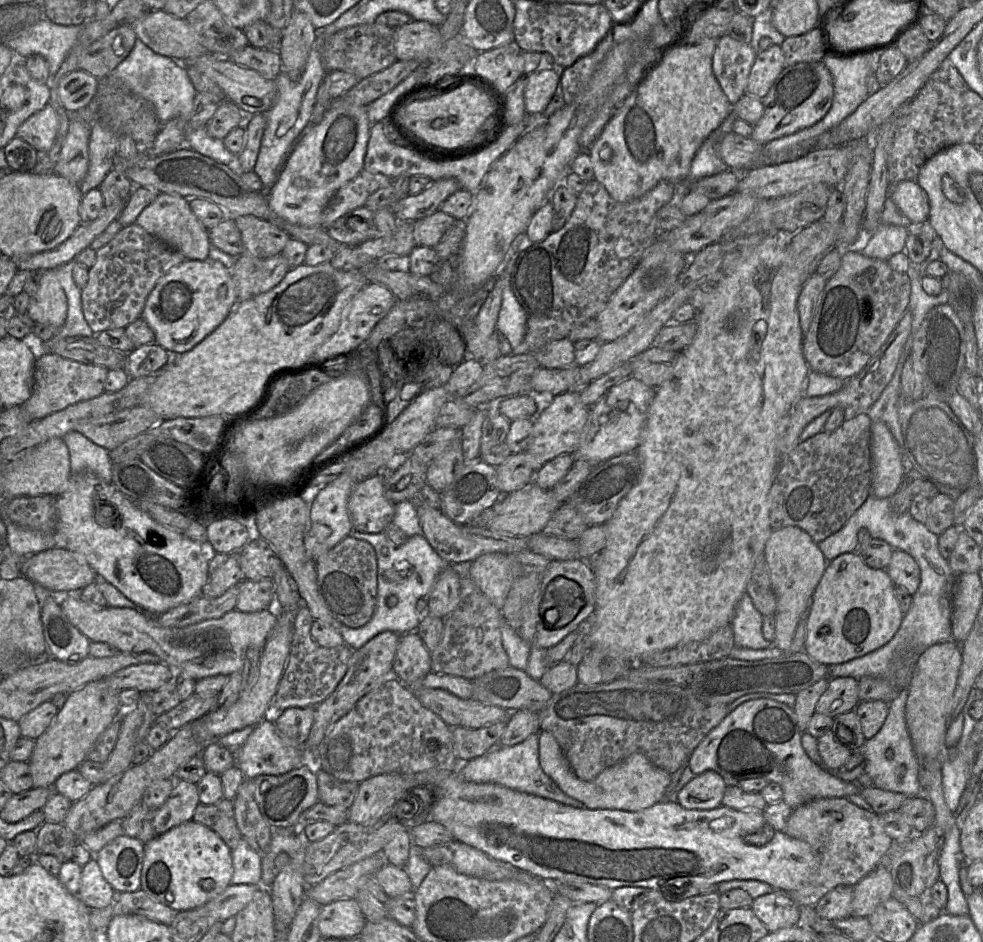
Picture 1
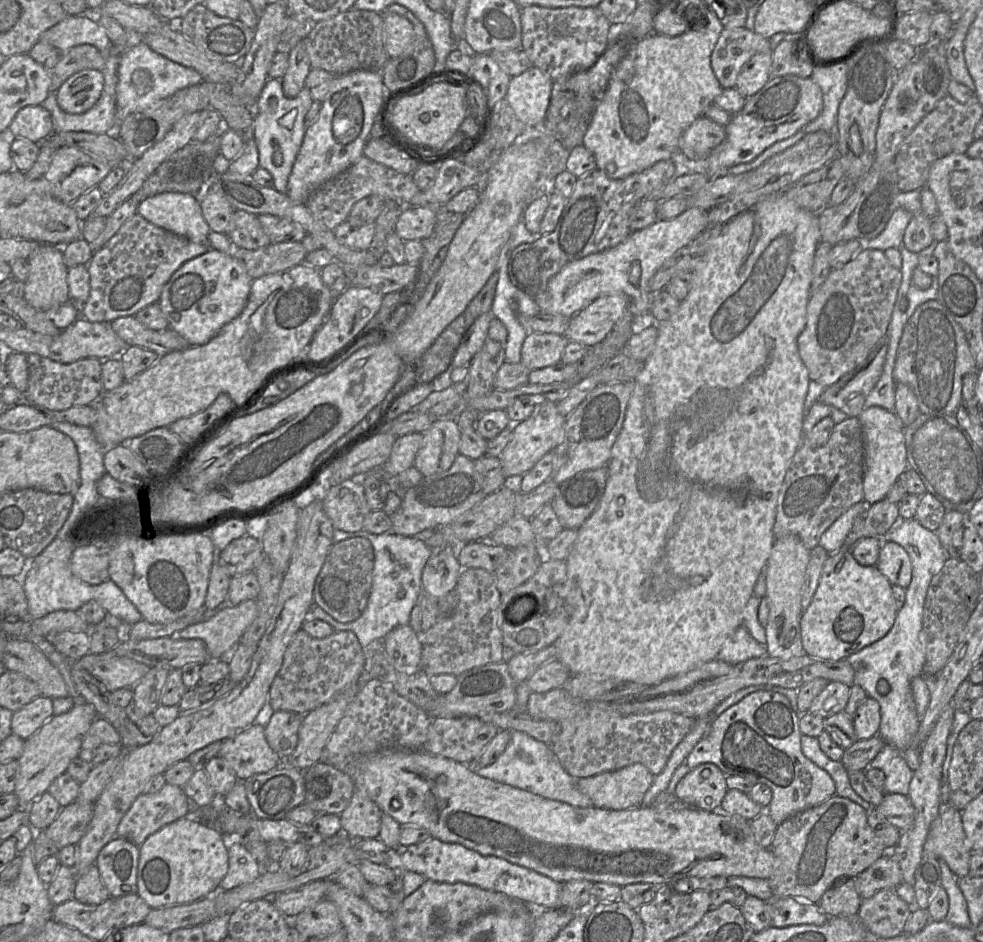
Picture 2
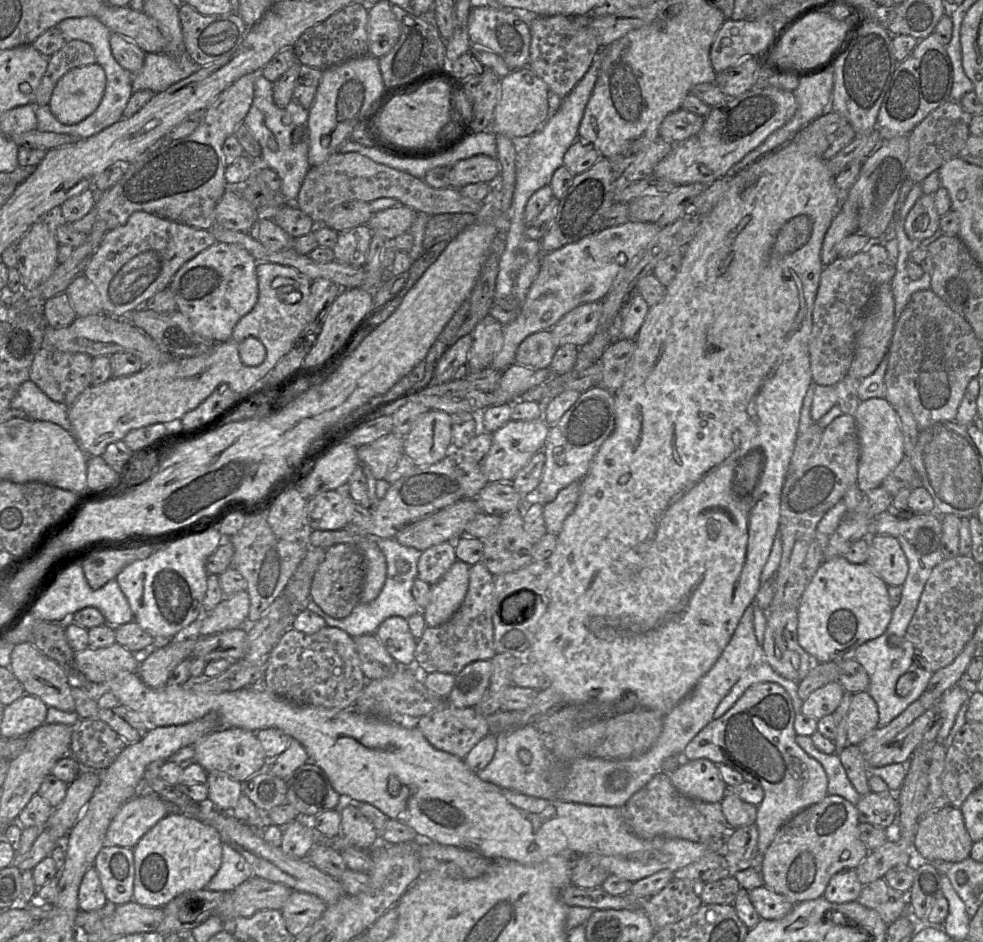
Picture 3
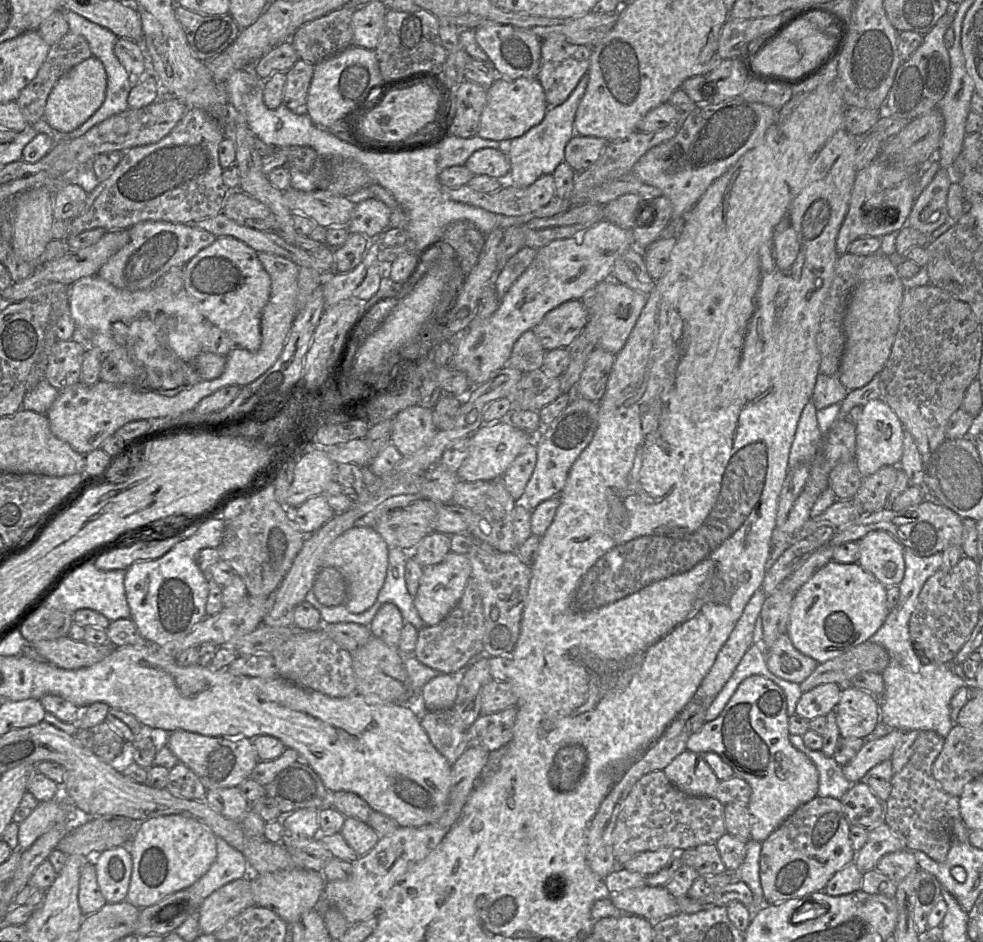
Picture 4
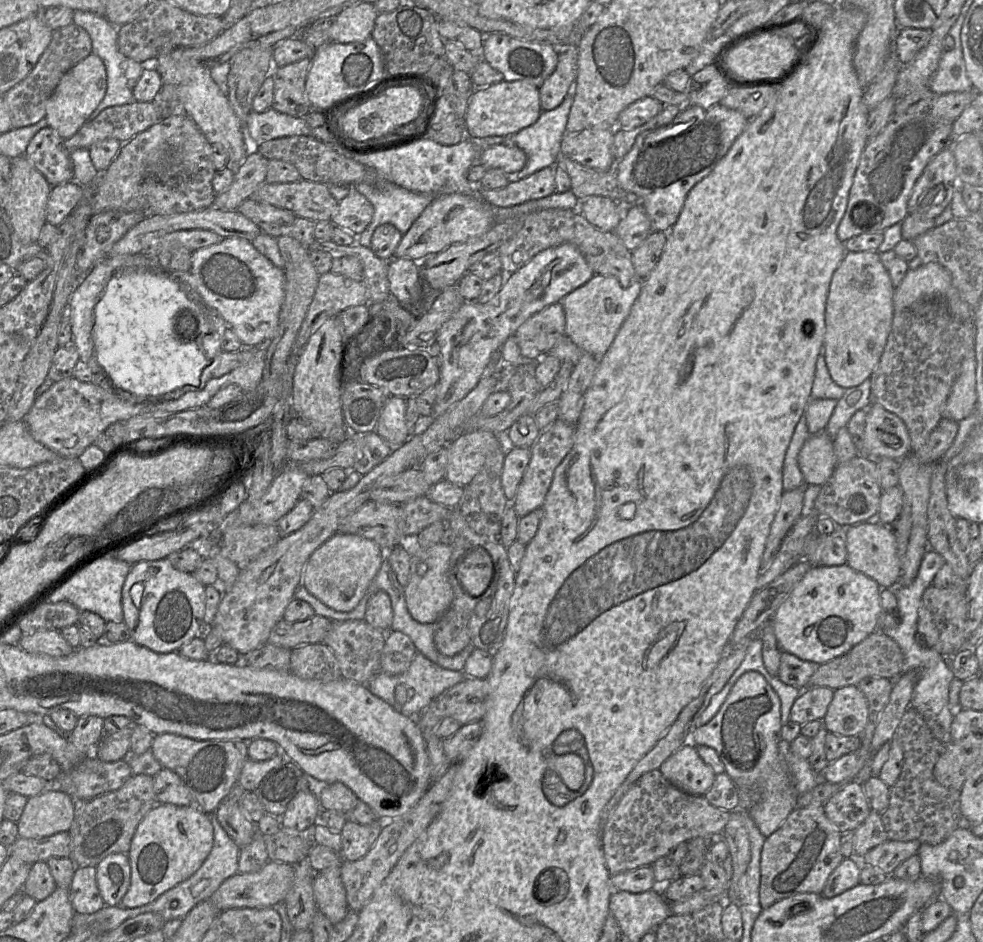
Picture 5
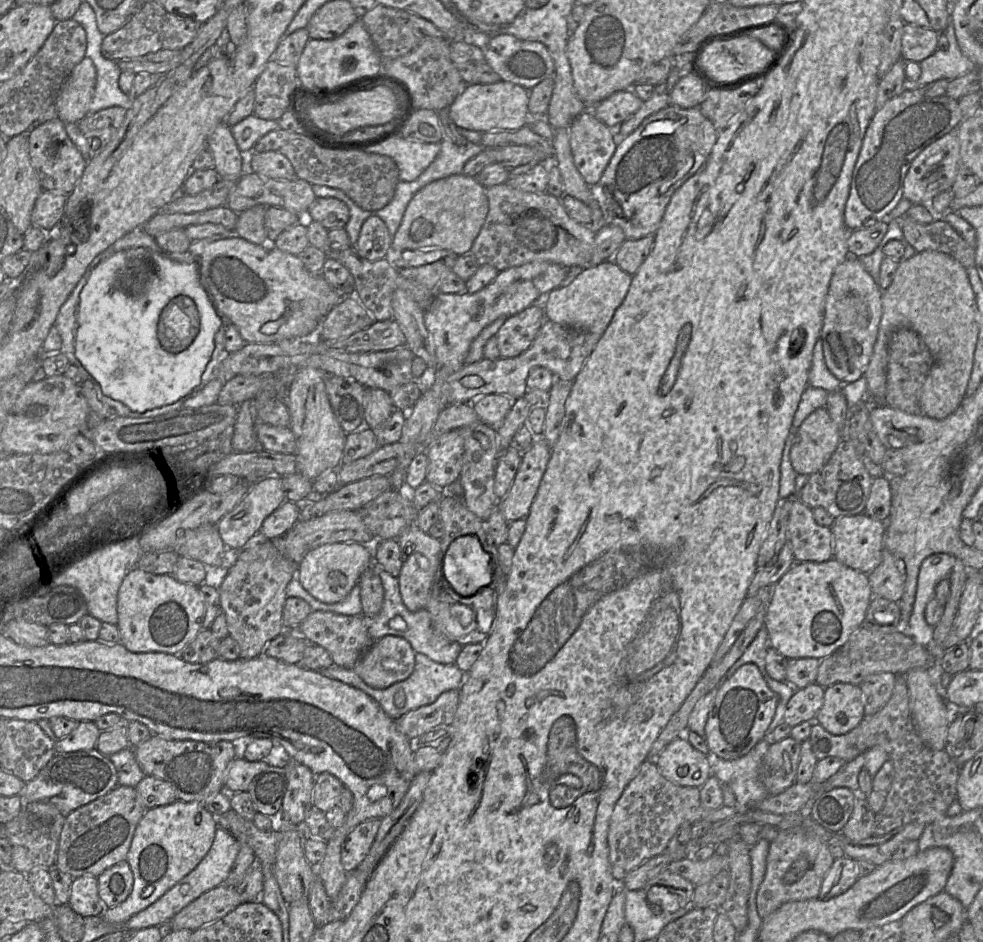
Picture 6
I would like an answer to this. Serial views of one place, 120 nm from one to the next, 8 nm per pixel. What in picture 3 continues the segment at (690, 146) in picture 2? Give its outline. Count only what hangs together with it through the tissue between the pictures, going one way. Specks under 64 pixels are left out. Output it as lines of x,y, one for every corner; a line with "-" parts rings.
680,108
664,118
659,135
670,143
677,143
697,134
703,124
702,116

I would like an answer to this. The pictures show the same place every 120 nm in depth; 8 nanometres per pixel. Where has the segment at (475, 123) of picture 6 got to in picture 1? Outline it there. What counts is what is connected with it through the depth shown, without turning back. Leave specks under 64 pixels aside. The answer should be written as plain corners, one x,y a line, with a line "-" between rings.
558,68
543,69
525,76
524,102
526,113
541,116
553,98
560,82

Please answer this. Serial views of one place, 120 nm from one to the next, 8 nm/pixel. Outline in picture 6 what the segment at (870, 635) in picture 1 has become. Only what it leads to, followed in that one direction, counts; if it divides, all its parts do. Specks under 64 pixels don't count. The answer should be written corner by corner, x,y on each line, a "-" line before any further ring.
837,559
795,562
774,584
764,612
769,645
787,659
822,660
849,638
866,617
873,598
867,574

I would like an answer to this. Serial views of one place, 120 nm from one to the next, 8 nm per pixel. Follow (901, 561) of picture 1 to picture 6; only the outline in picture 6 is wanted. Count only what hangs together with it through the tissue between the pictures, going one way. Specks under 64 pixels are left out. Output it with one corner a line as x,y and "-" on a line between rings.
862,513
836,518
830,529
833,537
833,557
839,562
865,574
872,572
881,563
886,522
874,520

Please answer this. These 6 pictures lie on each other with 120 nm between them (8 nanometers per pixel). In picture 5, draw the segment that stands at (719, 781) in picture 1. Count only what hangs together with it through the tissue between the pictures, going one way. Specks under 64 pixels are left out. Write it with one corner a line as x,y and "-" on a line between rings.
690,742
669,756
659,771
671,784
690,795
705,795
715,780
713,770
703,762

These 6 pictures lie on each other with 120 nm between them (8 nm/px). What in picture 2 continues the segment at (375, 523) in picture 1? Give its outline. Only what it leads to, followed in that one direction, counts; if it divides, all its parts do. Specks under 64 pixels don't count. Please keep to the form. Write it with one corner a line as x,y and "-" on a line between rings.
347,479
320,491
324,512
335,529
346,532
363,530
363,521
370,509
360,483

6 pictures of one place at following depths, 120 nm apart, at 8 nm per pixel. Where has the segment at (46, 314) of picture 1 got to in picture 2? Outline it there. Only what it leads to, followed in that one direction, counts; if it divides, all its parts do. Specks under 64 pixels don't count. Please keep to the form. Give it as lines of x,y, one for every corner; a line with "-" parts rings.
39,244
27,259
29,274
23,298
37,310
45,312
70,301
62,247

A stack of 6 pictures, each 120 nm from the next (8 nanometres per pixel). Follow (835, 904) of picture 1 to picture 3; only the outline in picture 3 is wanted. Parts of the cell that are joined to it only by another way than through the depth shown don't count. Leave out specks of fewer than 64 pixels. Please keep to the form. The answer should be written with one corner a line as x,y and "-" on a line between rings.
855,869
842,870
830,879
823,896
836,904
858,901
862,887

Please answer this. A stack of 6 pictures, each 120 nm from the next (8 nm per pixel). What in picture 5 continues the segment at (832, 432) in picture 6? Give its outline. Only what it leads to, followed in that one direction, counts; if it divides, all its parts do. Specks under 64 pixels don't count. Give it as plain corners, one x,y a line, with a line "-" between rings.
825,431
812,434
798,454
804,484
822,486
836,468
833,438

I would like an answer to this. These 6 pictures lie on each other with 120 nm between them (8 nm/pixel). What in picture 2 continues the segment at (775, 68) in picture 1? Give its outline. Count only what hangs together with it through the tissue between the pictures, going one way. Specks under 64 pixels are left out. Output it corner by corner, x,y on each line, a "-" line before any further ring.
772,50
755,54
743,65
735,88
744,97
756,94
771,79
771,65

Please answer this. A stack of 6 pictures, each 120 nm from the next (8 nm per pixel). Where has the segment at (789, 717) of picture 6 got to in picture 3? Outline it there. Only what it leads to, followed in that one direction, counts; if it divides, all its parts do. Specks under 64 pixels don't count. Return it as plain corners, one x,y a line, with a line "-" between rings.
830,682
814,690
802,702
801,712
817,720
832,714
841,703
845,692
839,682

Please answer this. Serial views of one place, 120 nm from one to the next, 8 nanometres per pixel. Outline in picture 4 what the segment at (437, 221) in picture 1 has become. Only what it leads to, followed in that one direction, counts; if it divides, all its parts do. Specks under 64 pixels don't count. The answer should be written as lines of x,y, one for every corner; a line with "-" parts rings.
370,198
356,204
347,229
368,238
382,234
390,224
391,210
382,201

